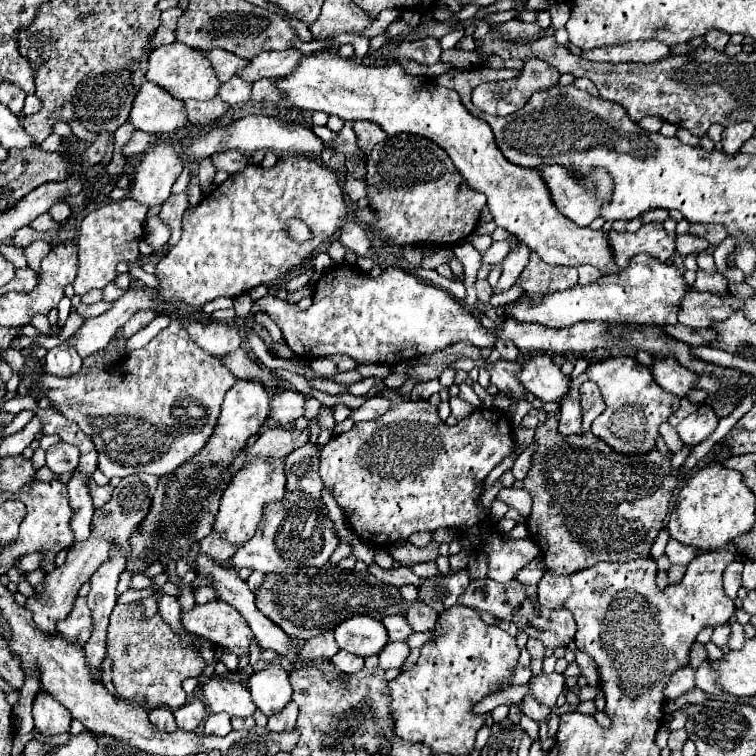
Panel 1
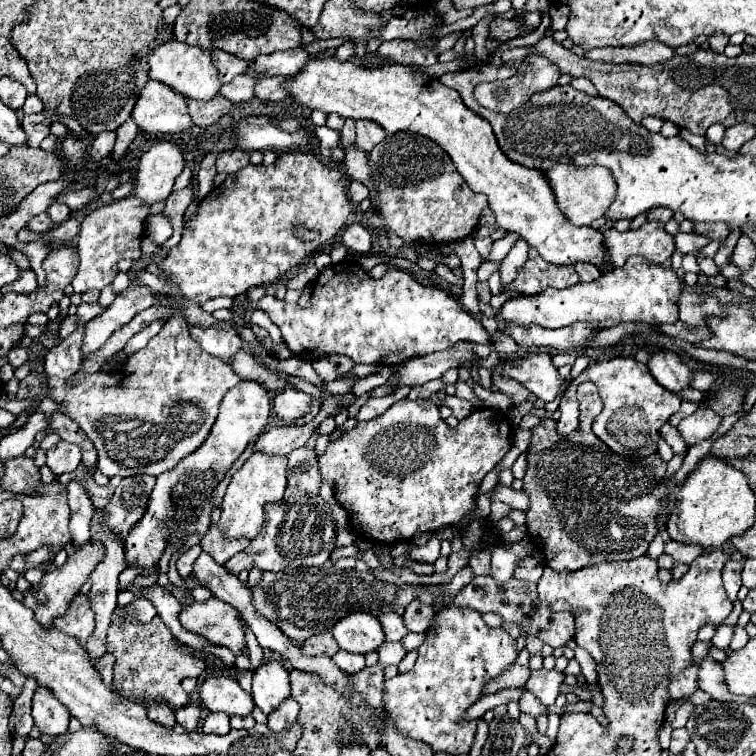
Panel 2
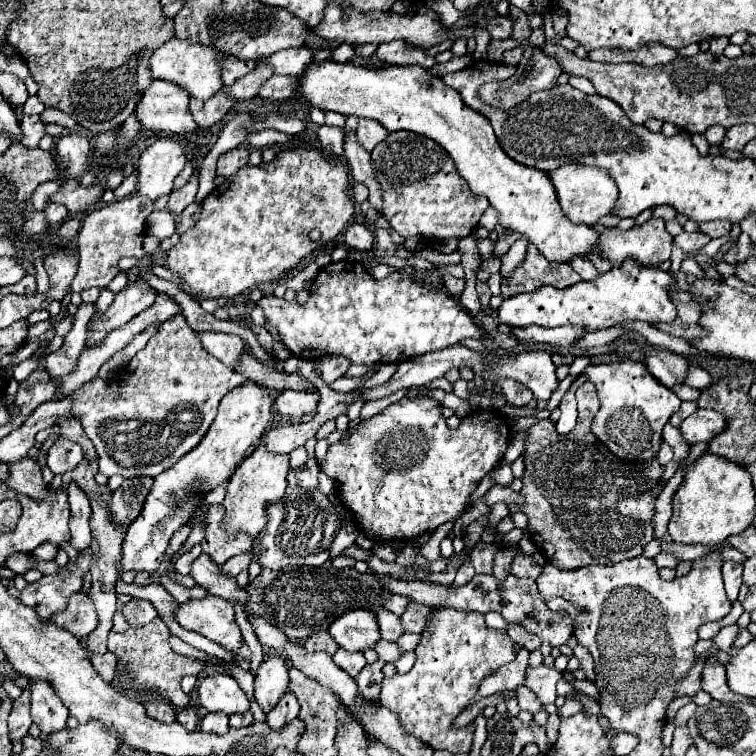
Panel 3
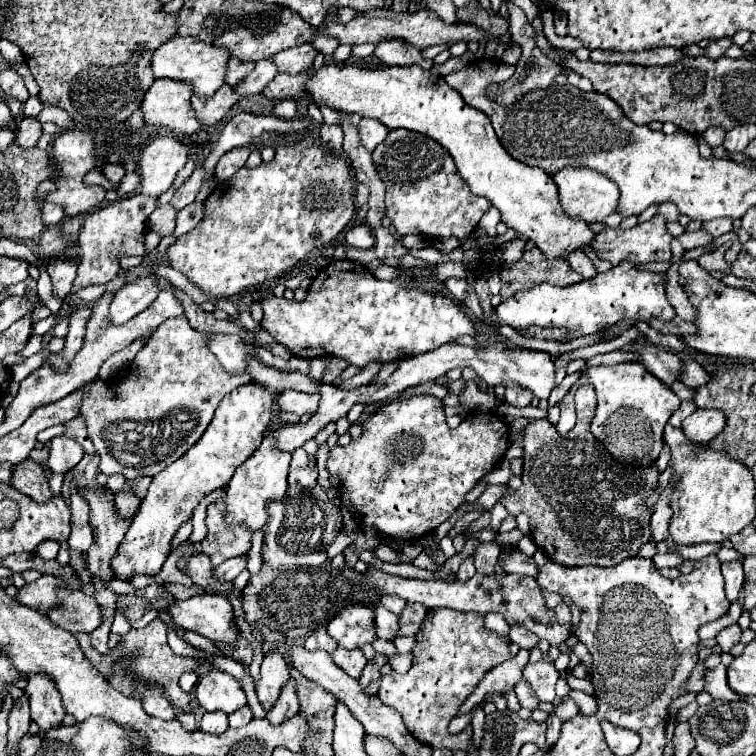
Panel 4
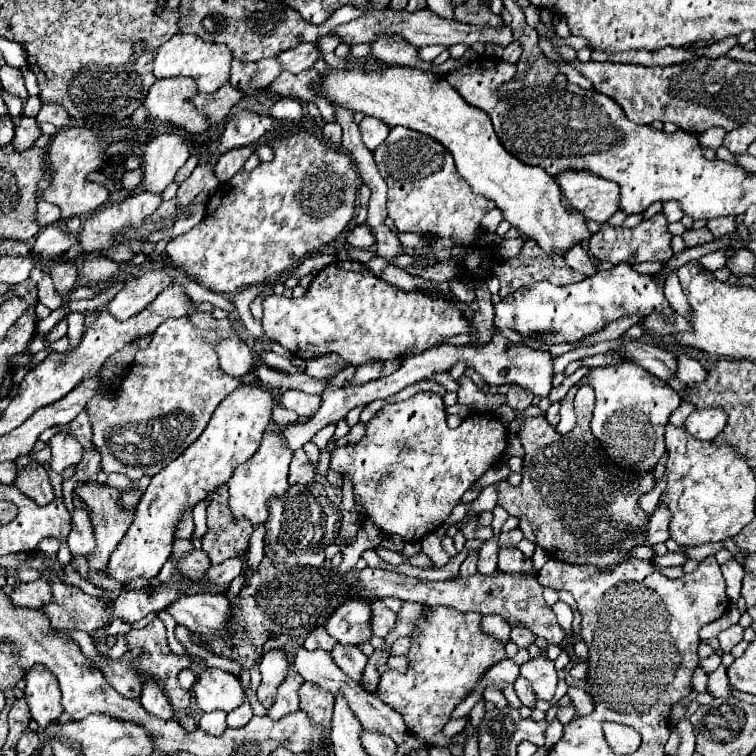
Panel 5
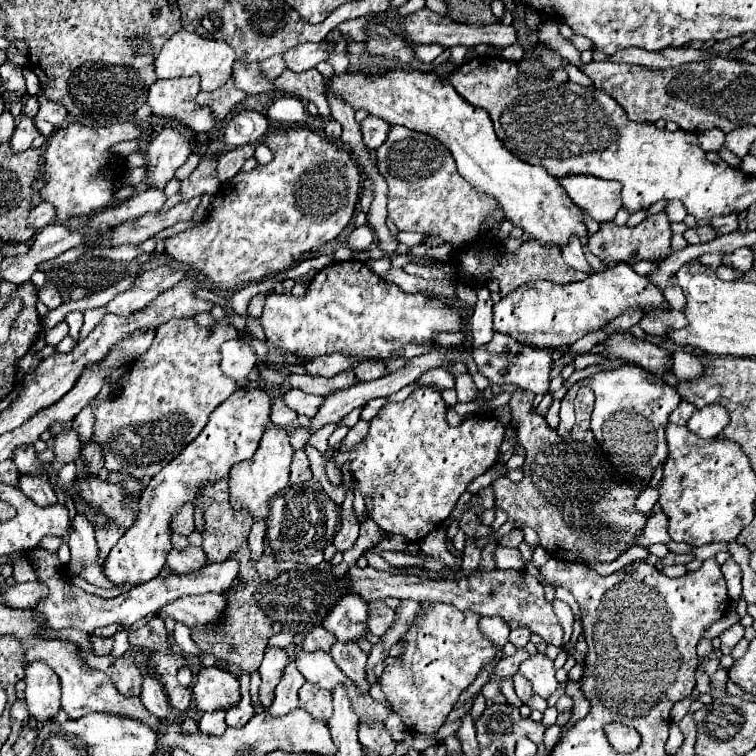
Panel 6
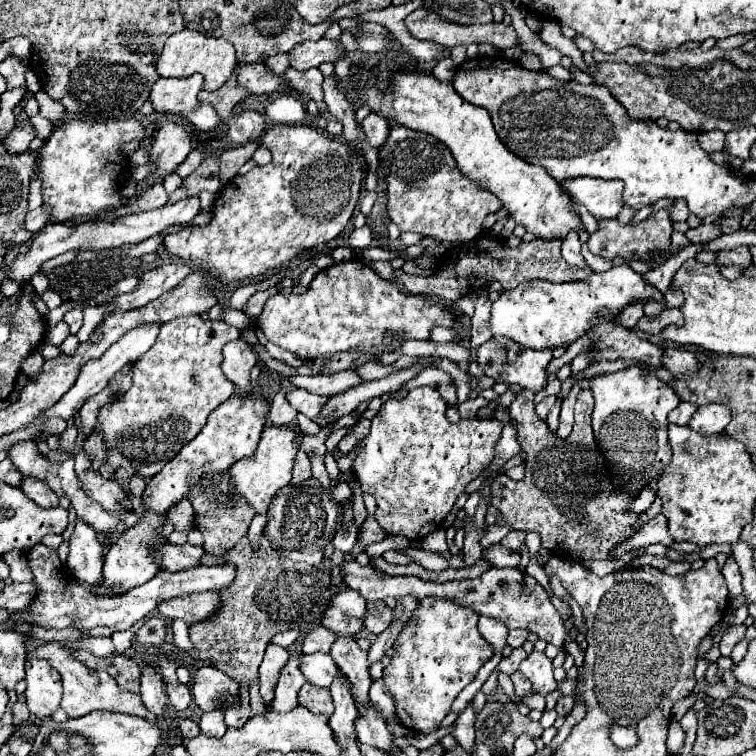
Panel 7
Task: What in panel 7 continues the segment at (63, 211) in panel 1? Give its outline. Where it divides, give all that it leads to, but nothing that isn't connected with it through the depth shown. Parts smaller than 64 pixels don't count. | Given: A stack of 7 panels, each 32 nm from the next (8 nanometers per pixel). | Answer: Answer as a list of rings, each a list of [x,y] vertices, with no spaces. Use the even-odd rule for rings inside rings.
[[[40,206],[40,208],[36,208],[36,210],[30,210],[28,214],[26,214],[26,220],[24,220],[24,228],[28,228],[28,232],[32,232],[32,234],[36,234],[36,232],[40,232],[46,224],[50,222],[50,218],[48,218],[48,212],[44,210],[44,206]]]

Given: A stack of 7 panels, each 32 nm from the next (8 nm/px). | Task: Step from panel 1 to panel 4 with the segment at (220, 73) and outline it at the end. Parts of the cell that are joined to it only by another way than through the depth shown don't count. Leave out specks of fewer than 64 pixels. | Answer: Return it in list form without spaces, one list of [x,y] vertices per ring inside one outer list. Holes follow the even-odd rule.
[[[230,58],[226,84],[236,86],[236,84],[244,82],[244,80],[246,80],[246,76],[248,76],[252,70],[254,70],[254,62],[240,62],[240,60],[236,60],[236,58]]]

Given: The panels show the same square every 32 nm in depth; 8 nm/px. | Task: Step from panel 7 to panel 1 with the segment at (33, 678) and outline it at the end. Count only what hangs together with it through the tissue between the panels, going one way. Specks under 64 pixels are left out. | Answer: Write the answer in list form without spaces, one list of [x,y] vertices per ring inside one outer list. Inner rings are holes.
[[[40,690],[34,698],[32,716],[34,716],[34,726],[44,736],[64,734],[70,730],[72,716],[68,716],[68,710],[52,694],[44,690]]]

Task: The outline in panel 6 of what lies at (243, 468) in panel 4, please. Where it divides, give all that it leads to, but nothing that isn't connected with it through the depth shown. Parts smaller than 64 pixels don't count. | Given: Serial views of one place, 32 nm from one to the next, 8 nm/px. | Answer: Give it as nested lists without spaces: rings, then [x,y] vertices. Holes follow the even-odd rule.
[[[266,428],[256,454],[250,460],[244,460],[232,466],[230,472],[230,500],[232,508],[240,510],[246,508],[254,518],[266,518],[270,500],[288,486],[290,482],[290,464],[292,464],[294,448],[288,440],[288,430],[284,428]]]

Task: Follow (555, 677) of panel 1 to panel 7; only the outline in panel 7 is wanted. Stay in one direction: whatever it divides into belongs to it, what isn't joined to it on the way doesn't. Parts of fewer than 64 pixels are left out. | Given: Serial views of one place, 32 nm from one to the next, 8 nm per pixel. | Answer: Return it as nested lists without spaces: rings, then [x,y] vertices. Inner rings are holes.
[[[530,652],[526,660],[520,662],[520,672],[534,684],[534,688],[546,696],[548,692],[552,692],[556,688],[556,680],[552,674],[552,660],[546,658],[544,652]]]

